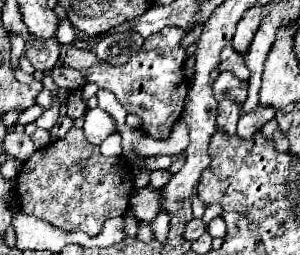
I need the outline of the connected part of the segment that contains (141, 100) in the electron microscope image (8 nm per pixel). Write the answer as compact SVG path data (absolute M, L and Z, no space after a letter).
M165 28L153 36L149 36L139 50L135 58L131 58L123 66L111 66L105 62L95 60L89 50L69 48L65 54L65 66L77 70L87 84L97 84L99 88L111 90L121 106L129 112L141 118L141 134L151 136L155 140L165 140L171 134L173 124L181 118L185 96L187 96L187 80L183 74L183 64L187 60L187 54L181 46L181 38L185 36L185 30L181 28Z

